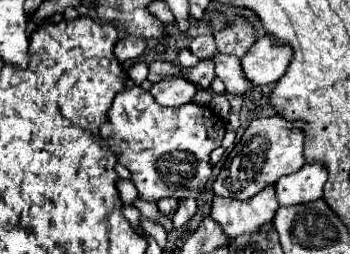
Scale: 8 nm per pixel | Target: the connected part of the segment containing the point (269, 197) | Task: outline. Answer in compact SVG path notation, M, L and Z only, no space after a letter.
M275 185L265 187L253 199L233 199L233 197L215 197L211 217L217 219L227 237L237 237L243 233L257 231L263 223L273 221L277 211L277 193Z

